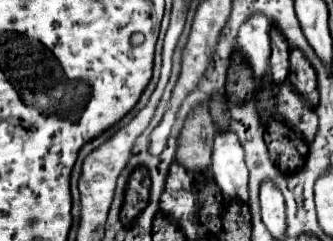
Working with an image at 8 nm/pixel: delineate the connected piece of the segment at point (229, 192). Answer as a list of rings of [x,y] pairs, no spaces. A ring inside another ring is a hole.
[[[230,131],[218,133],[212,153],[212,175],[226,199],[248,201],[248,169],[238,137]]]

